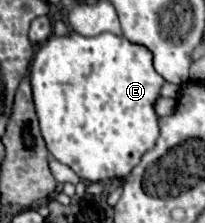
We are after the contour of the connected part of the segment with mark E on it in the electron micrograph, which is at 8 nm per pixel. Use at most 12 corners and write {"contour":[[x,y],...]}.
{"contour":[[50,35],[32,93],[48,151],[126,177],[164,79],[126,37]]}

